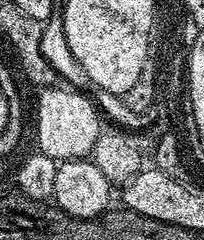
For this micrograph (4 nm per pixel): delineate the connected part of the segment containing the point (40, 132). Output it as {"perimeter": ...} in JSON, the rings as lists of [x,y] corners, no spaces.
{"perimeter":[[[45,88],[37,98],[37,146],[42,154],[66,162],[72,158],[89,158],[95,140],[101,135],[103,118],[88,93],[73,88]]]}

